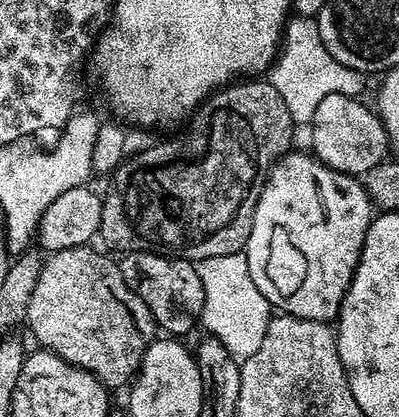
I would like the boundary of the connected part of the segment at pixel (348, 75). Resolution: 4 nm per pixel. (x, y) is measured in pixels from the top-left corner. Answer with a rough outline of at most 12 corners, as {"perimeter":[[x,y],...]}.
{"perimeter":[[315,17],[285,25],[270,81],[293,123],[366,78],[330,56]]}

